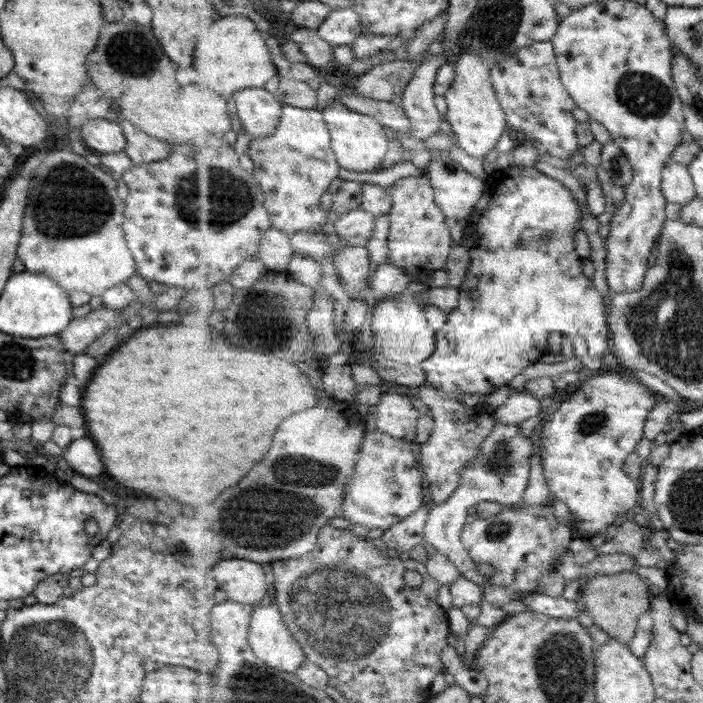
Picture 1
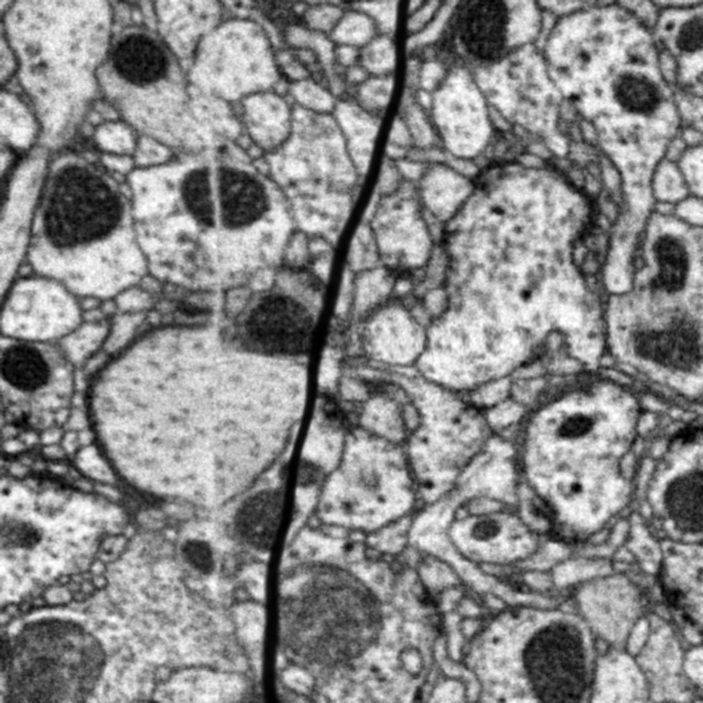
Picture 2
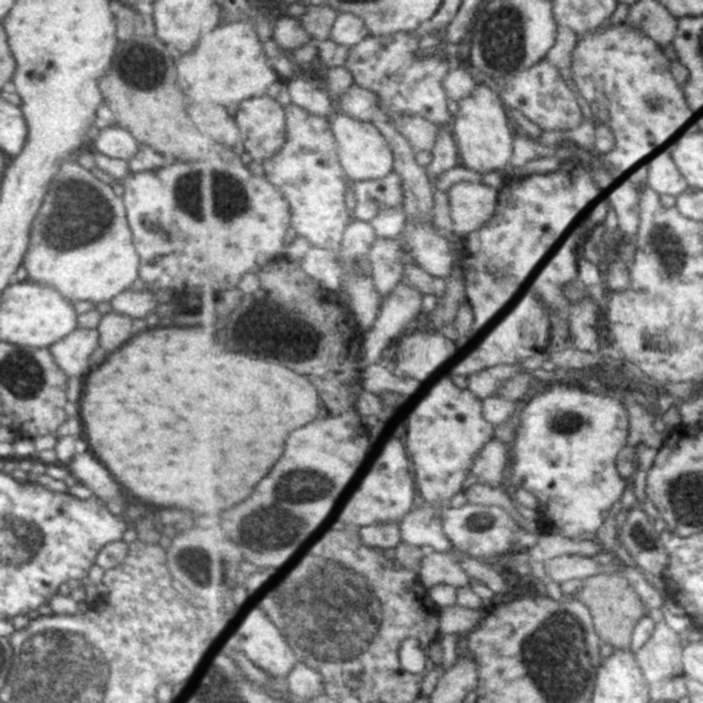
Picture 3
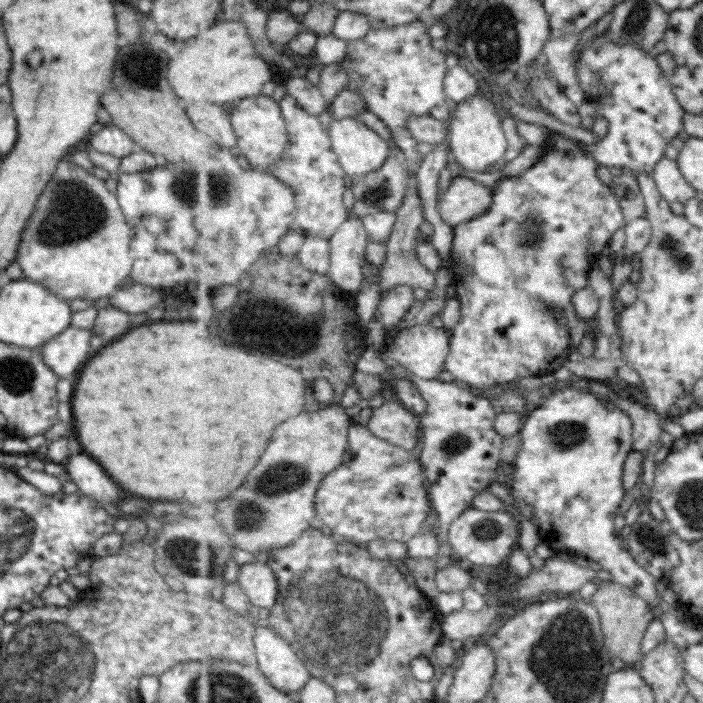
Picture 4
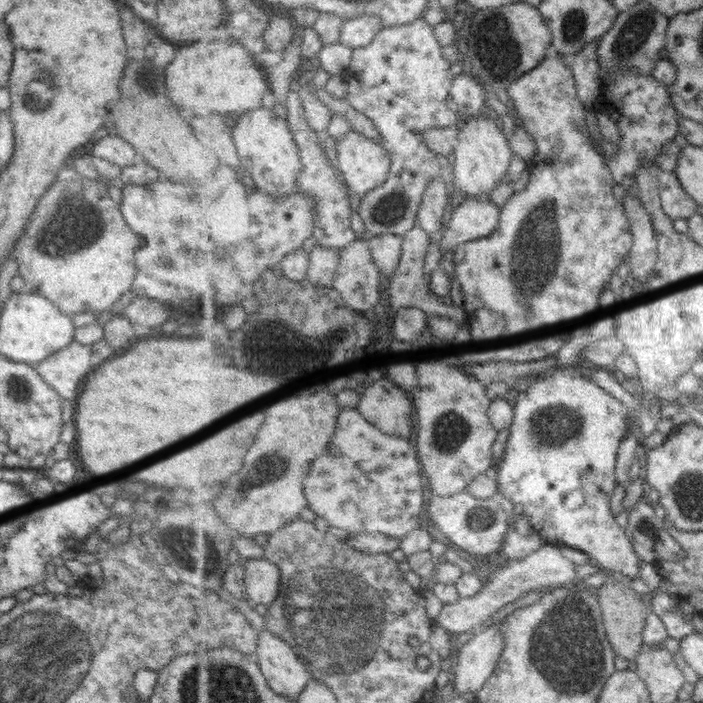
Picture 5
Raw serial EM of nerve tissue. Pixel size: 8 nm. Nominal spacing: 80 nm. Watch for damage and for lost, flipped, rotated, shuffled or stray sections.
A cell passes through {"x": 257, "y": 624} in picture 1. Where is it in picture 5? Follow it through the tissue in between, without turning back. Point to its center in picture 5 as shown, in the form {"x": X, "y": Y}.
{"x": 283, "y": 670}

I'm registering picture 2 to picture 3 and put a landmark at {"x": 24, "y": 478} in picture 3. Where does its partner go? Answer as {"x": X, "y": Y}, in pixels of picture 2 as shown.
{"x": 27, "y": 474}

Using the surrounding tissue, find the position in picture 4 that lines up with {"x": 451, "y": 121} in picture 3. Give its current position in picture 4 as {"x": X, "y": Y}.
{"x": 445, "y": 116}

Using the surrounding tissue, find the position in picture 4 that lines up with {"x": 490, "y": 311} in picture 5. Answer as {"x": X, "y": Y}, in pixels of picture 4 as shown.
{"x": 483, "y": 290}

